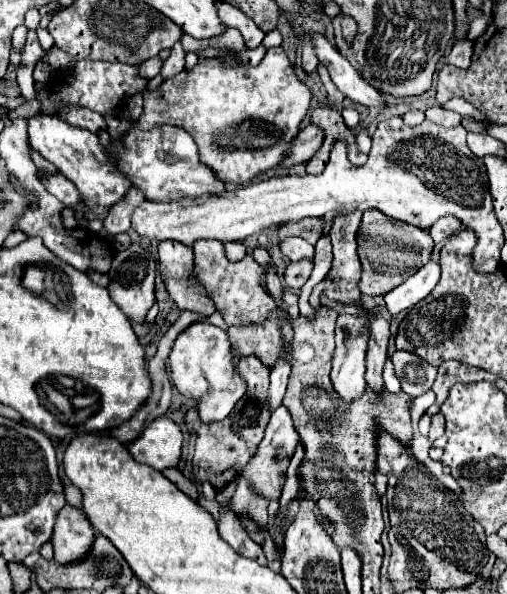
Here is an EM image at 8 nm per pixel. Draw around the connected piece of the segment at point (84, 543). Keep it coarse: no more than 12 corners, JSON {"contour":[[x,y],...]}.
{"contour":[[65,505],[53,527],[59,563],[87,555],[95,531],[81,509]]}

